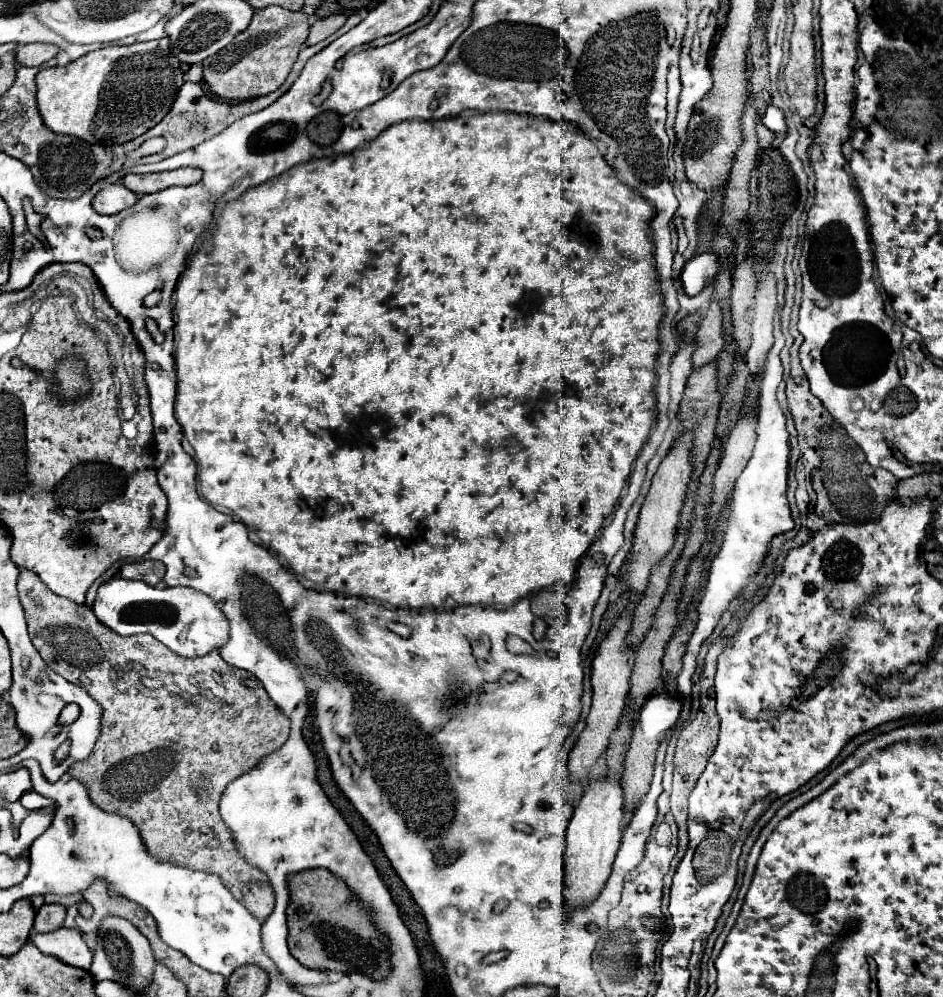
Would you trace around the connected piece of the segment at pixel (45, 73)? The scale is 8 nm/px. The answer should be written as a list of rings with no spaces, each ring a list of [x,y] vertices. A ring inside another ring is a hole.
[[[159,39],[159,41],[147,41],[147,43],[135,43],[135,45],[129,45],[129,47],[103,47],[103,49],[97,49],[97,51],[91,51],[87,55],[83,55],[79,61],[73,61],[65,67],[51,67],[51,69],[41,69],[35,77],[35,83],[37,83],[37,107],[39,107],[39,113],[41,113],[41,119],[43,123],[47,125],[49,131],[53,133],[59,133],[59,135],[73,135],[73,137],[79,137],[91,145],[115,145],[115,143],[127,143],[139,135],[143,135],[145,131],[149,131],[151,127],[155,127],[171,109],[171,103],[175,101],[177,93],[179,93],[179,87],[183,85],[183,71],[179,69],[179,59],[175,59],[175,55],[171,55],[169,51],[169,39]]]

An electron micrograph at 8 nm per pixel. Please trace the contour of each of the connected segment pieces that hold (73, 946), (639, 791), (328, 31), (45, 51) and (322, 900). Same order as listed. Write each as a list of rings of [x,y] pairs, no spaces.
[[[59,927],[57,931],[49,933],[35,933],[31,935],[31,941],[45,953],[45,955],[57,955],[57,959],[63,959],[63,963],[89,969],[91,967],[91,949],[83,941],[81,931]]]
[[[651,695],[645,705],[639,711],[637,723],[633,727],[633,739],[625,757],[625,771],[623,771],[623,791],[625,791],[625,819],[623,819],[623,827],[631,821],[631,811],[635,809],[635,803],[639,803],[639,799],[647,793],[647,787],[651,783],[651,775],[653,775],[653,765],[655,765],[655,751],[659,747],[659,743],[665,739],[667,729],[671,729],[675,725],[675,721],[679,719],[679,711],[681,711],[681,701],[679,695]]]
[[[329,15],[323,19],[317,19],[311,29],[309,29],[309,37],[305,41],[305,45],[315,45],[323,39],[327,39],[329,35],[333,35],[337,29],[341,29],[345,25],[345,15]]]
[[[31,43],[31,45],[21,45],[17,47],[17,63],[25,65],[25,67],[39,67],[45,61],[49,61],[51,57],[57,55],[57,47],[55,45],[45,45],[45,43]]]
[[[307,869],[307,871],[301,871],[301,873],[295,873],[289,877],[289,891],[291,891],[291,907],[287,909],[287,925],[289,925],[289,951],[291,955],[305,967],[309,969],[317,969],[317,971],[339,971],[339,973],[363,973],[365,977],[371,977],[371,979],[377,979],[377,981],[383,981],[389,977],[391,973],[391,951],[389,951],[389,937],[385,933],[381,933],[373,921],[371,921],[371,915],[361,907],[361,901],[359,897],[345,885],[345,881],[341,881],[339,877],[335,877],[329,869]]]

